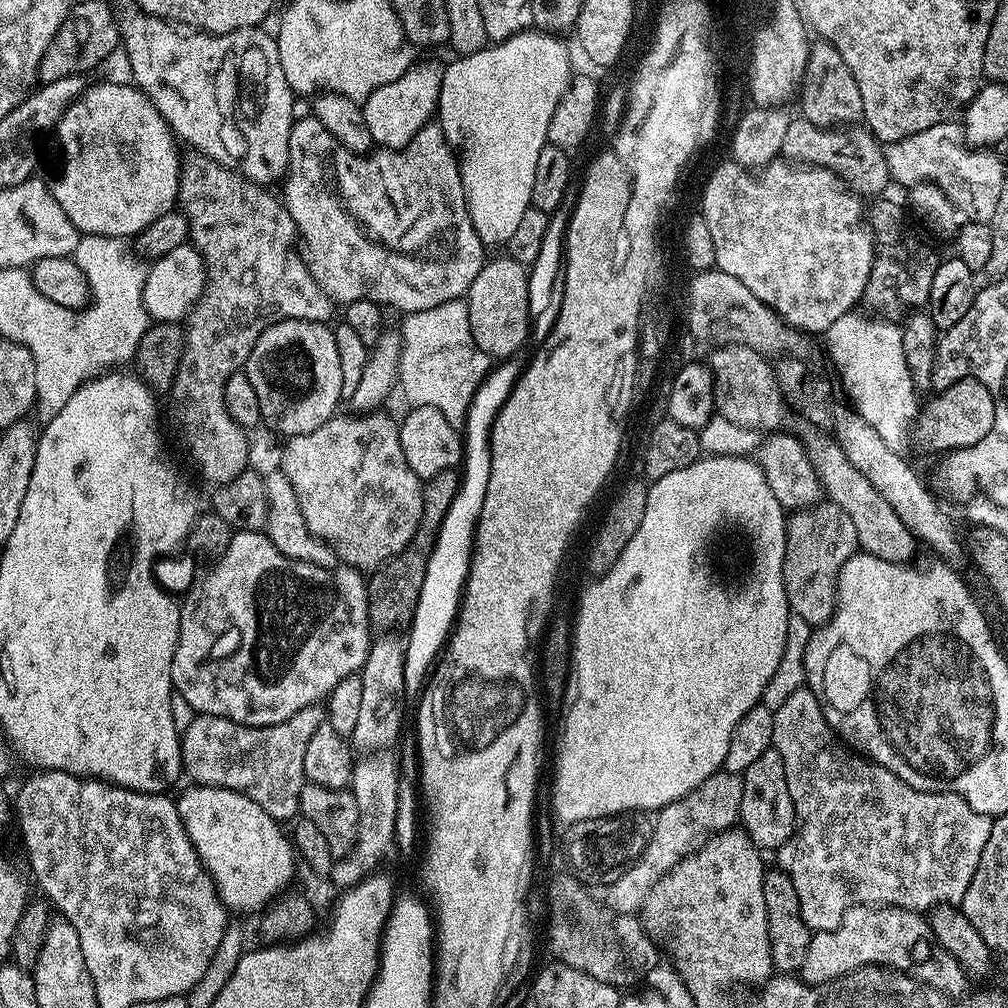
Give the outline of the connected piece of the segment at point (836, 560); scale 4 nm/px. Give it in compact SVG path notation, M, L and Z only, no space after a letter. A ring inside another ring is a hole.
M821 502L810 508L793 511L787 517L788 537L786 538L786 554L784 555L784 585L788 599L788 611L791 615L802 618L802 622L819 626L825 624L836 610L836 579L846 566L846 562L860 548L858 530L854 530L854 522L850 522L850 514L831 502Z

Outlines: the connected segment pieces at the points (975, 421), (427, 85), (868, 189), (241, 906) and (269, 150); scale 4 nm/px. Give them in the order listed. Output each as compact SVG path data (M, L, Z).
M967 376L950 387L937 391L936 397L928 405L919 409L914 421L914 444L924 452L940 452L947 454L954 448L969 448L986 434L990 434L990 426L994 426L994 410L996 397L991 387L987 388L983 379Z
M416 62L401 78L376 87L361 103L366 128L373 143L386 149L401 149L409 144L425 124L429 123L439 109L443 67L434 62Z
M792 118L786 126L782 153L789 161L801 166L830 169L861 198L879 197L883 193L880 191L890 184L881 141L877 140L864 126L819 128L809 120Z
M188 786L181 796L175 797L176 809L186 826L186 834L204 863L204 868L212 875L216 892L224 907L236 912L255 912L267 908L276 897L293 883L298 863L294 845L283 832L281 825L258 802L246 798L246 794L235 792L229 788L205 788Z
M132 2L119 9L118 23L122 52L128 55L135 87L148 95L173 133L192 147L189 149L209 156L231 172L239 172L252 184L272 186L275 180L283 181L288 171L288 139L296 104L290 82L282 74L276 41L263 32L263 27L243 28L221 36L196 30L188 34L192 36L183 36L179 27L159 16L146 15Z

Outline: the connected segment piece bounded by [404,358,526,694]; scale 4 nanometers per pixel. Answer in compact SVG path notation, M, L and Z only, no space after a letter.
M509 358L497 363L489 371L488 377L478 386L474 398L468 407L468 413L462 425L462 439L464 441L464 458L462 461L462 475L460 489L454 494L454 502L450 502L450 510L446 510L446 518L442 518L442 530L438 534L438 542L434 546L434 554L430 554L430 566L426 566L426 582L422 582L422 594L418 598L416 613L410 627L407 629L406 647L404 649L404 691L412 694L419 693L425 687L426 677L430 669L437 663L446 641L455 625L462 603L464 582L468 579L468 566L472 562L472 549L476 539L476 523L482 514L482 502L486 502L486 482L490 482L490 445L492 443L492 423L498 418L502 406L520 381L526 364L520 358Z

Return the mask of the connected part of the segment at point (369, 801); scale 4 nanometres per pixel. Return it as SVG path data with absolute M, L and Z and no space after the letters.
M372 750L352 765L350 791L354 794L354 802L358 802L358 826L352 851L339 857L332 866L330 879L337 890L347 890L362 882L381 867L384 855L393 851L400 770L397 757L390 753L388 750Z

